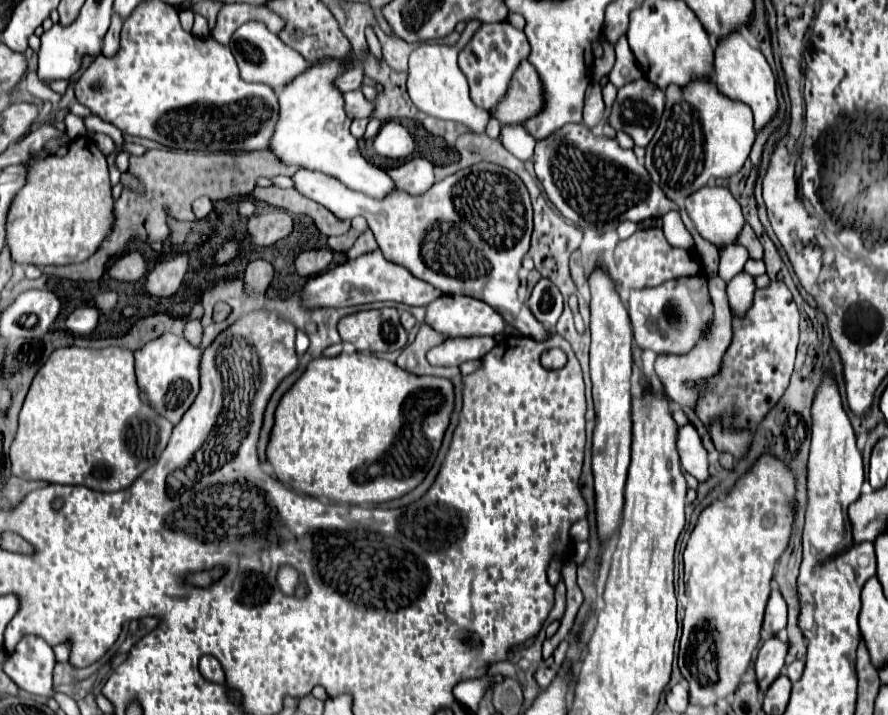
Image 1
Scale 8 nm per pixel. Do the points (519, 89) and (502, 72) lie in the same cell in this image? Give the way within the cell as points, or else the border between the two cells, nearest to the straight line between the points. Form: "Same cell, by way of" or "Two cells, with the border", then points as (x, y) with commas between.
Two cells, with the border (492, 113), (507, 97), (516, 69), (519, 69), (519, 66), (525, 60), (528, 60)

